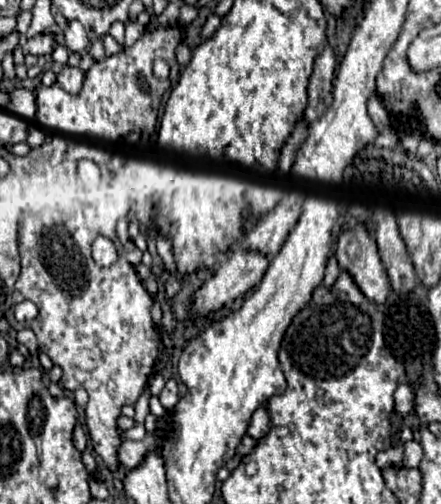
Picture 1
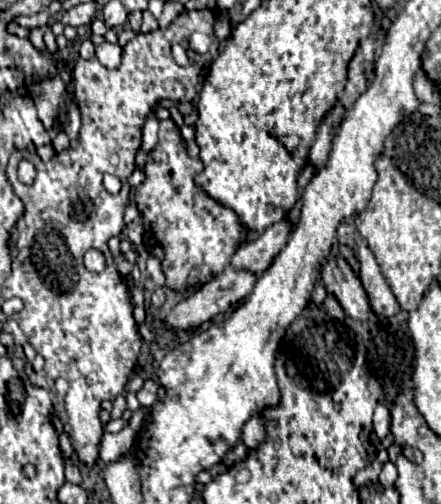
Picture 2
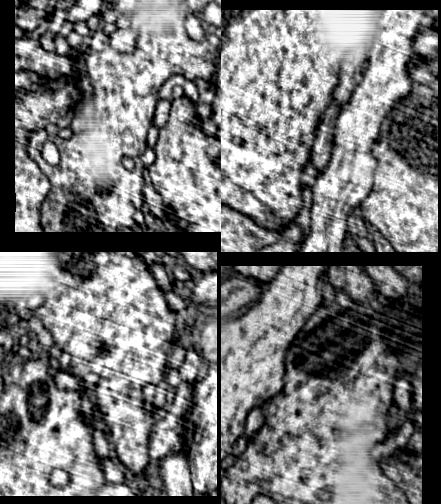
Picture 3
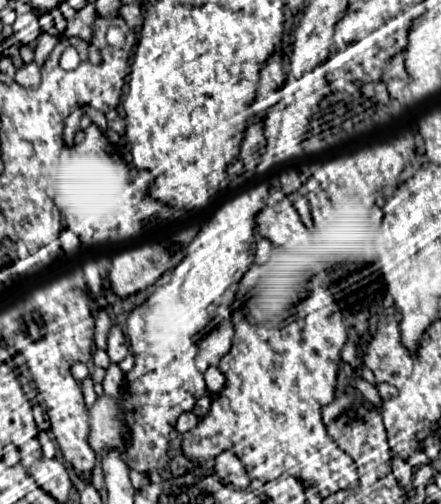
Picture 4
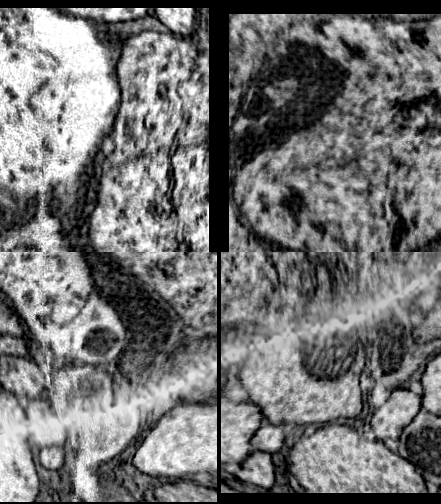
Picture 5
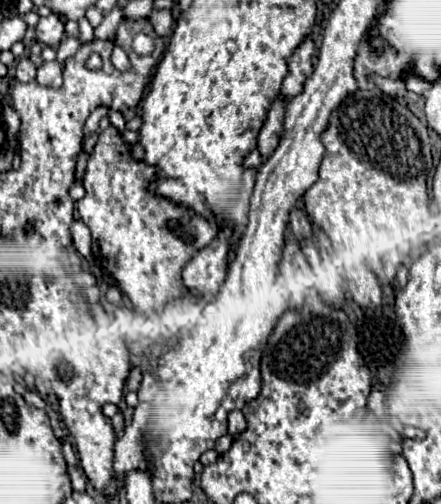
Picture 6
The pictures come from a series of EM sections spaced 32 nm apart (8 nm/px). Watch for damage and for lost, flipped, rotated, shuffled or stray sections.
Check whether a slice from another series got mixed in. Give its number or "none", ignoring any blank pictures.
5

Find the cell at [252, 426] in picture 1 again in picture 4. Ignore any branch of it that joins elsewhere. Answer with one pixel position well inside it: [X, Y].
[214, 380]

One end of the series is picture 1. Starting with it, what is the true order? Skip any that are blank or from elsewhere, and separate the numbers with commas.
1, 2, 3, 6, 4

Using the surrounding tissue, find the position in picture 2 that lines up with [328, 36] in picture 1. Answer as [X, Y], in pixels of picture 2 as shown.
[371, 18]

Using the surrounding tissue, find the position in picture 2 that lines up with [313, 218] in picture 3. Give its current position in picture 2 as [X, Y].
[302, 219]

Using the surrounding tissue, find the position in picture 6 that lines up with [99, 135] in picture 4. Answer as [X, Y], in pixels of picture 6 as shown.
[116, 133]

